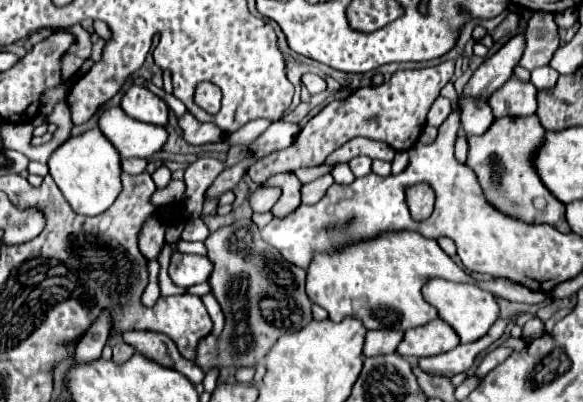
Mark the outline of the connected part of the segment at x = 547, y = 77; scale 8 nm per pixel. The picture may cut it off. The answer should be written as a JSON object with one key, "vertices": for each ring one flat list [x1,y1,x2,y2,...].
{"vertices":[[543,66,531,72,531,82,537,90,545,90,545,88,553,88,555,82,559,78,559,72,553,70,551,66]]}

